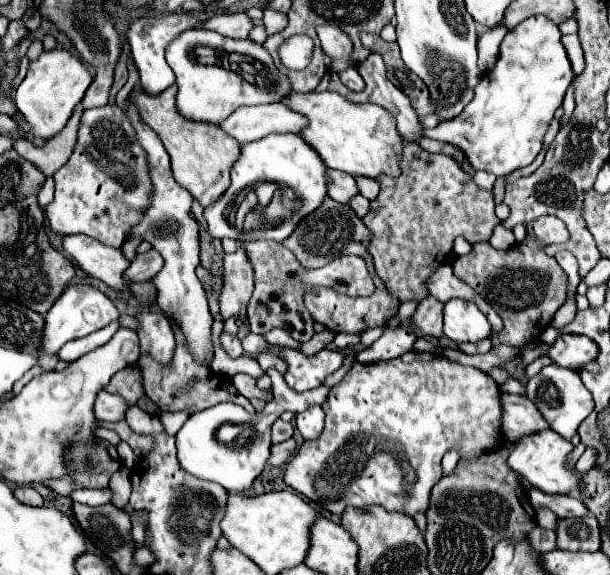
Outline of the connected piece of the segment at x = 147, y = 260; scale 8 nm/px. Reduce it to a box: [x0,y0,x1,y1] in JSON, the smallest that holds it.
[125,249,161,283]

